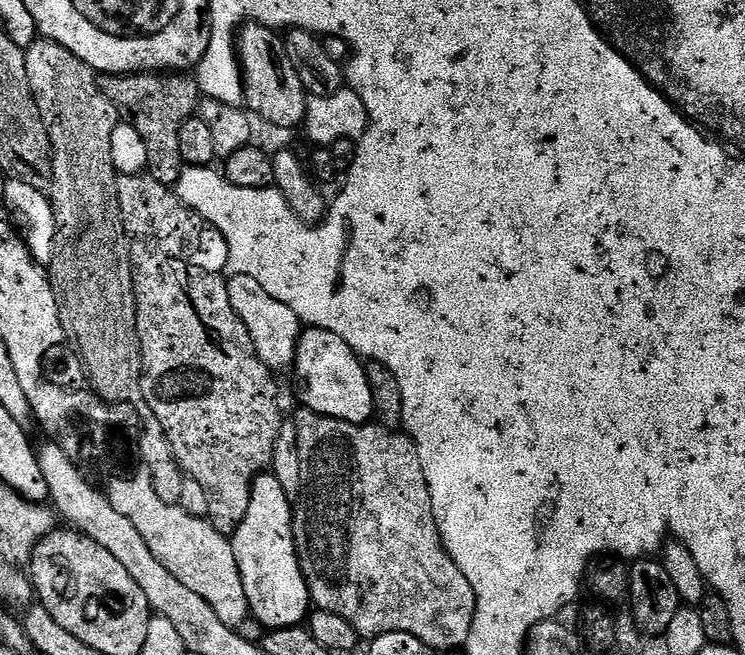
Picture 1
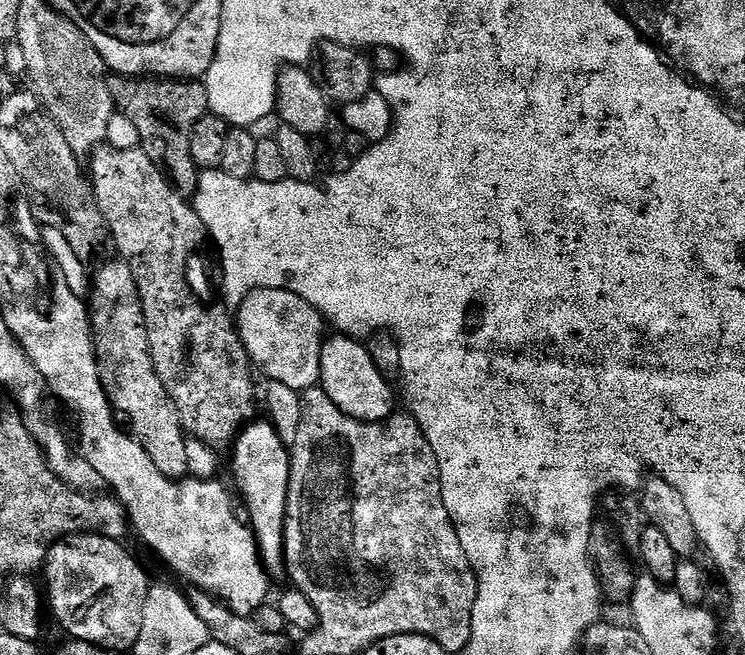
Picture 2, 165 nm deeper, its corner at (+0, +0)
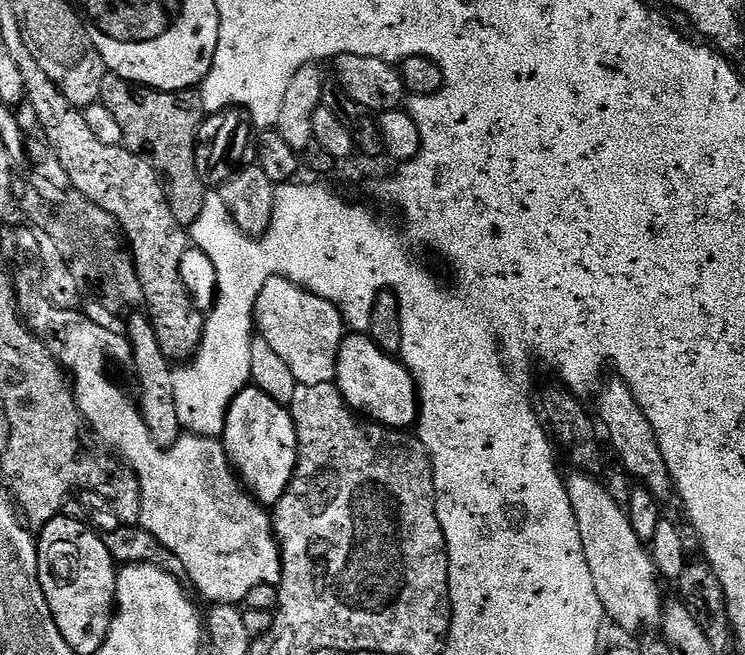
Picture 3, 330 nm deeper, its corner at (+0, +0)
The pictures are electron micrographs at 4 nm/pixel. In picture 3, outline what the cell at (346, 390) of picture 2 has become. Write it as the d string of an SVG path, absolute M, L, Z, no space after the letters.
M348 334L340 343L334 381L353 413L385 428L408 430L417 423L420 401L416 384L395 355L382 351L367 334Z

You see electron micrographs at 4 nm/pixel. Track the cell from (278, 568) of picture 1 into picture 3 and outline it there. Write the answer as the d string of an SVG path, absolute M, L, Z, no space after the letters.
M255 386L243 388L232 400L226 414L222 437L224 452L243 487L261 505L275 506L286 494L296 469L296 427L292 413L270 394L262 394Z

